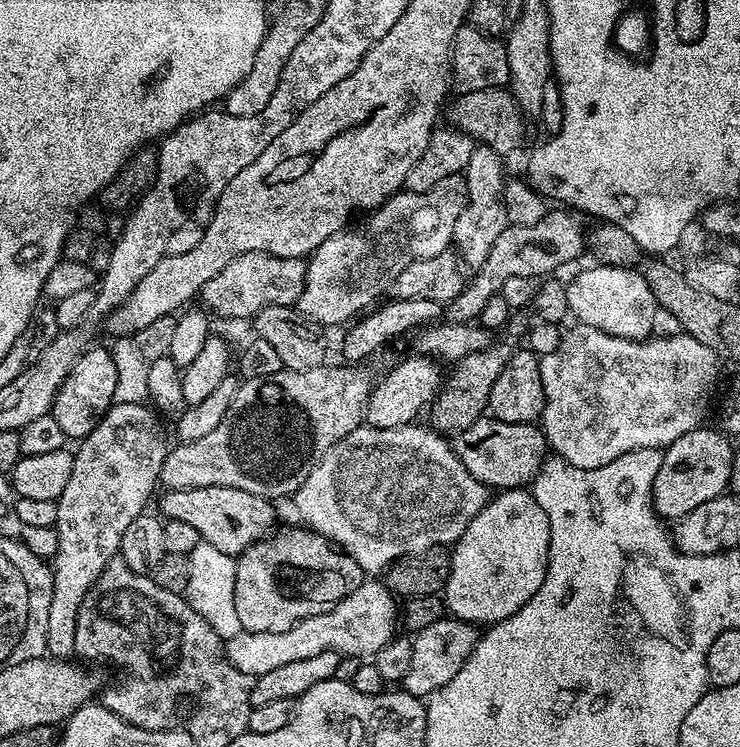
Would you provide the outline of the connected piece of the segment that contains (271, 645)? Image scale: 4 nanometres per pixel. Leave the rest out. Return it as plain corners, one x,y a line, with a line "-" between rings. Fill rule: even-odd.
365,578
354,594
346,594
334,610
314,614
281,632
239,632
227,637
224,657
242,674
261,676
270,670
298,662
301,658
314,658
314,654
337,652
339,656
372,658
382,650
398,632
397,597
387,584
376,578
-
397,628
397,630
396,630

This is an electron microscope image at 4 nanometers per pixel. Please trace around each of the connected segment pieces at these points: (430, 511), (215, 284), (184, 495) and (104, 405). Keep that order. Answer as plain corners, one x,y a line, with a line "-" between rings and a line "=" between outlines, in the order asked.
413,422
403,424
401,428
373,428
371,426
356,428
350,434
346,434
346,438
342,438
337,444
330,446
330,450
326,450
324,457
316,462
314,470
310,470
310,478
306,478
306,482
302,482
302,486
294,493
296,512
304,519
301,521
320,536
328,537
341,552
354,558
354,562
358,562
358,566
365,574
383,573
395,560
403,556
414,556
425,552
427,548
455,544
456,539
466,530
466,526
470,526
474,514
478,514
478,510
482,510
482,506
486,506
489,502
489,488
482,482
478,482
478,478
474,478
474,474
470,474
470,470
466,470
466,466
462,466
462,462
456,456
455,447
449,441
447,444
444,441
447,439
431,427
419,428
418,425
419,423
=
247,252
234,258
226,270
214,274
214,278
206,282
202,293
203,307
209,313
217,312
228,320
251,321
271,304
295,305
308,283
309,271
309,265
301,258
271,256
269,252
=
198,486
186,490
168,490
160,500
159,515
164,520
187,522
198,530
201,541
238,557
254,542
263,540
277,527
276,508
266,496
255,496
246,490
226,486
=
89,347
83,352
66,382
62,384
54,402
50,415
54,422
58,422
58,427
62,434
69,441
79,442
98,426
98,422
108,413
115,398
115,386
118,383
118,370
115,368
115,359
107,347

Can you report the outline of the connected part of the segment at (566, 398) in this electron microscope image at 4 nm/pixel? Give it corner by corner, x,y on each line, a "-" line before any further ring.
577,323
576,328
572,328
560,341
557,342
556,348
552,348
548,353
540,356
540,369
542,370
542,390
544,391
544,415
542,417
542,427
544,436
548,439
549,449
559,459
570,462
579,468
597,468
606,466
606,462
614,462
627,452
633,452
639,448
659,448
661,450
668,447
682,434
690,430
701,427
704,411
708,408
708,403
712,400
712,395
716,392
716,383
720,380
721,357
716,355
710,346
702,346
698,338
681,334
678,336
656,336
646,340
627,340
606,334
602,330
594,330
594,326
586,326

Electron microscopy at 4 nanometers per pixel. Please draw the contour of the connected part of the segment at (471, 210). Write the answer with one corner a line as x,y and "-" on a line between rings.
477,146
470,154
470,162
463,170
464,177
464,209
458,214
458,222
454,222
454,234
452,244
461,261
475,270
486,262
486,254
490,254
490,246
502,230
509,226
506,218
506,206
504,205
504,164
499,152
483,146

